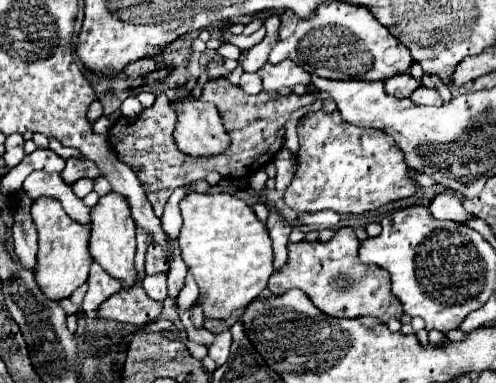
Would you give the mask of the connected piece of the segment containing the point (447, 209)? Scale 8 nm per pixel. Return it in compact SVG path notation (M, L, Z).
M452 193L436 195L430 203L430 213L434 215L434 219L448 219L456 223L468 223L474 217L462 207L462 201L458 201L458 197Z

